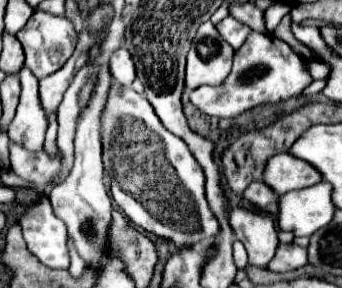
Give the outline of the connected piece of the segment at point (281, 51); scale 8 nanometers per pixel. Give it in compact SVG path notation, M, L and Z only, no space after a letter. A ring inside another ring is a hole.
M252 32L240 50L234 52L232 72L220 88L200 86L190 92L190 102L204 114L216 118L236 118L254 106L276 104L292 96L302 94L302 90L312 82L308 76L300 54L296 54L286 42L272 34Z

